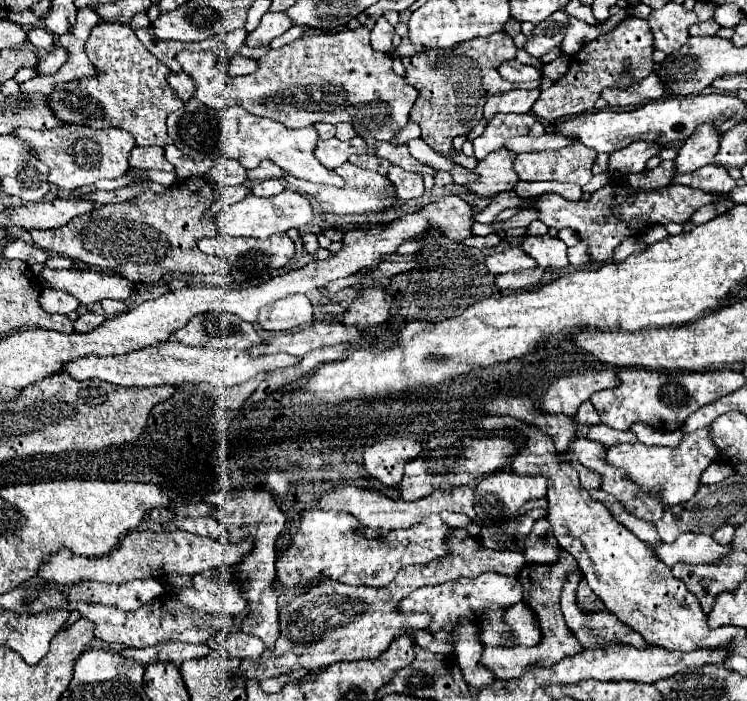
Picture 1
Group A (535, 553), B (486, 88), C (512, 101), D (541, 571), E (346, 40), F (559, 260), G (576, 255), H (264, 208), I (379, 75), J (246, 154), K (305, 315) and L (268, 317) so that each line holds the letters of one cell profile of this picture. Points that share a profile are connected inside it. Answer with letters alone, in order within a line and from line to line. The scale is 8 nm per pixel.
A
B
C
D
E I
F
G
H
J
K L

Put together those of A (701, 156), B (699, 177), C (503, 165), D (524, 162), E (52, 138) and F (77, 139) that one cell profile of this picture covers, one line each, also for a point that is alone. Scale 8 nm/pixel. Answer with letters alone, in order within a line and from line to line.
A
B
C
D
E F

